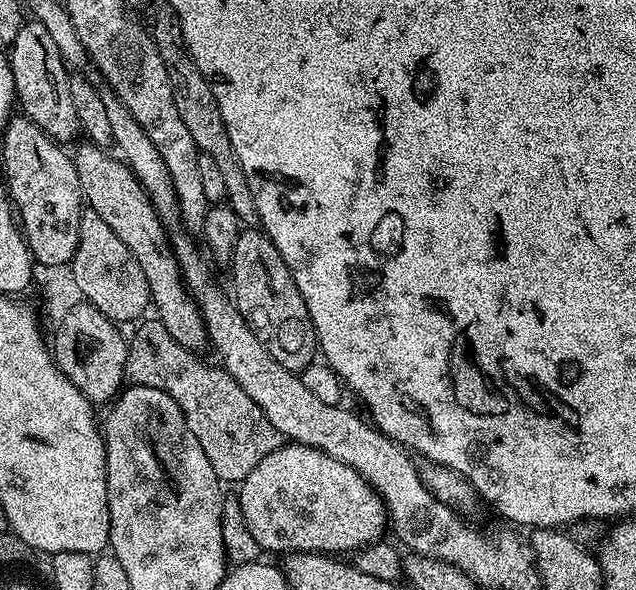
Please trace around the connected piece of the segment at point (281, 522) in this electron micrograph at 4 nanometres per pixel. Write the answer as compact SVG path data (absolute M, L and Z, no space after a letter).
M287 442L279 445L275 451L269 451L260 465L248 473L236 491L244 520L261 550L282 551L281 553L301 553L317 551L319 553L357 553L370 544L379 542L388 531L386 504L378 492L363 475L352 469L344 461L336 461L328 453L314 447L305 447L303 443Z

